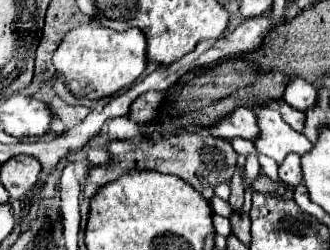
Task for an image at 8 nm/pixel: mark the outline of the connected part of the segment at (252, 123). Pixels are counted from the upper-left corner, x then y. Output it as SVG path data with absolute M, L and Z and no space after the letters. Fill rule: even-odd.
M238 107L230 117L222 119L218 125L210 127L208 133L212 133L214 137L222 137L222 139L242 137L242 139L248 139L254 143L254 137L258 137L258 119L254 117L252 109Z

